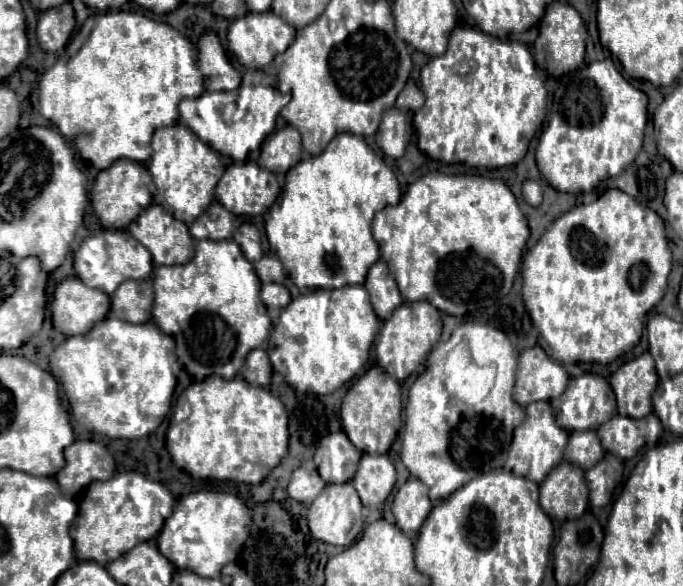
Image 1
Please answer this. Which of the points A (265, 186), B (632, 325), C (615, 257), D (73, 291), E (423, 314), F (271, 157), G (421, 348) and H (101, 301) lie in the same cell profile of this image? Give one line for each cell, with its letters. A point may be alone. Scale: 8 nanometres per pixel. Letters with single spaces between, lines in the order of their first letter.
A
B C
D H
E G
F

